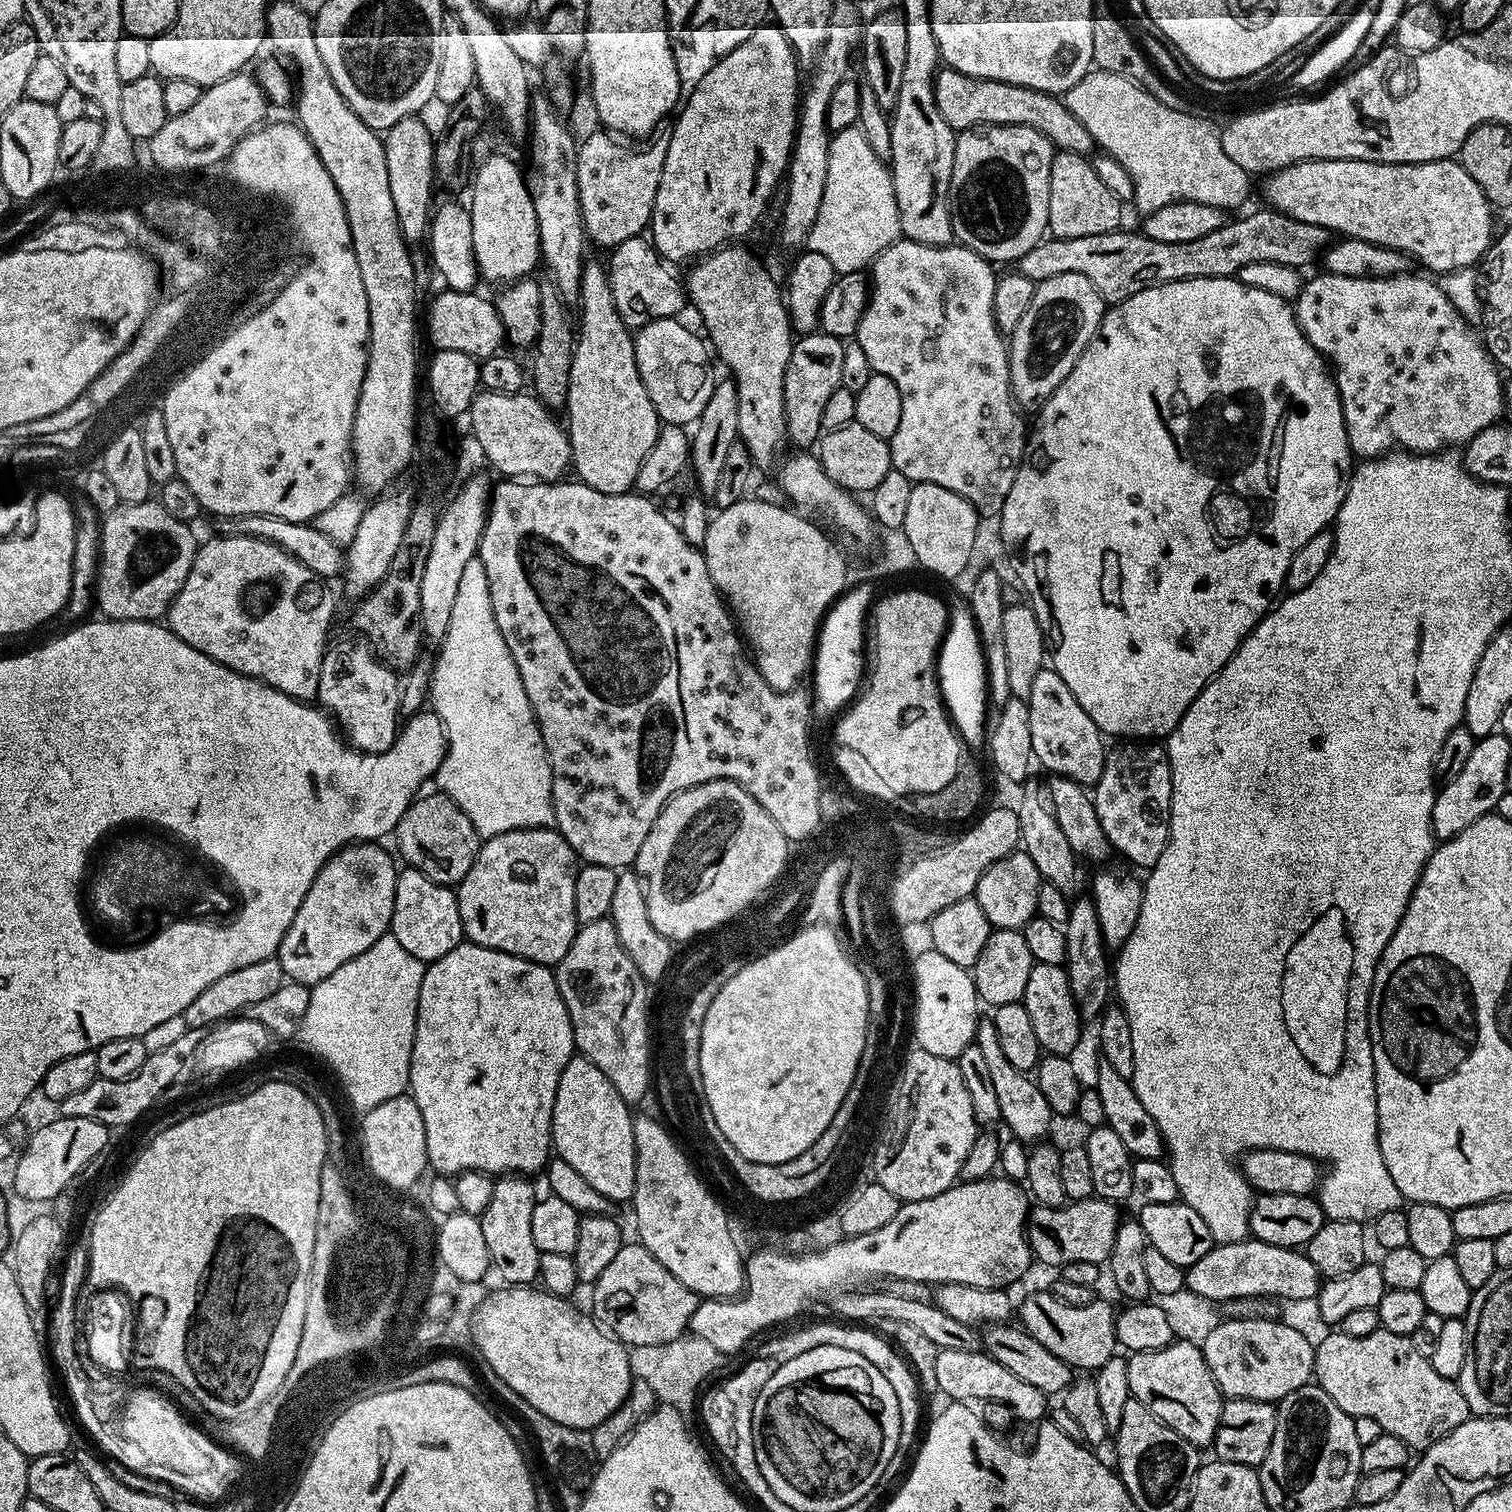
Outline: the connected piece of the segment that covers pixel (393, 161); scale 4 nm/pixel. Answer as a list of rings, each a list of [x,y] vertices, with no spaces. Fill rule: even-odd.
[[[419,115],[402,118],[389,128],[383,137],[386,150],[386,174],[390,174],[390,195],[394,201],[394,214],[398,218],[400,233],[410,246],[423,241],[430,227],[430,217],[434,212],[432,204],[432,184],[434,185],[434,132],[420,121]]]

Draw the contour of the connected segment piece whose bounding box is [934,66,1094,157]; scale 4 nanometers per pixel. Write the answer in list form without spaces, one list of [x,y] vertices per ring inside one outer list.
[[[944,66],[937,71],[934,82],[934,102],[938,106],[938,114],[946,118],[946,126],[953,130],[963,130],[965,128],[976,128],[980,124],[1009,124],[1010,126],[1030,126],[1052,143],[1053,149],[1061,152],[1073,152],[1079,156],[1091,157],[1094,152],[1092,135],[1074,114],[1064,105],[1063,99],[1059,95],[1049,94],[1042,90],[1034,90],[1026,86],[1018,86],[1010,82],[998,82],[997,80],[983,80],[974,78],[970,74],[962,74],[958,70]]]

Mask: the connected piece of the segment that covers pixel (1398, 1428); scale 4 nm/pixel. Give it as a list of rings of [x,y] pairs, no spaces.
[[[1377,1328],[1374,1334],[1366,1334],[1366,1338],[1350,1338],[1345,1332],[1332,1330],[1315,1345],[1316,1370],[1315,1383],[1320,1385],[1338,1406],[1350,1417],[1374,1418],[1381,1432],[1388,1432],[1394,1438],[1402,1438],[1402,1442],[1410,1450],[1423,1450],[1438,1442],[1446,1434],[1462,1426],[1470,1418],[1468,1403],[1462,1394],[1459,1383],[1442,1378],[1438,1370],[1434,1370],[1431,1359],[1418,1350],[1414,1350],[1411,1339],[1398,1334],[1390,1334],[1385,1328]]]

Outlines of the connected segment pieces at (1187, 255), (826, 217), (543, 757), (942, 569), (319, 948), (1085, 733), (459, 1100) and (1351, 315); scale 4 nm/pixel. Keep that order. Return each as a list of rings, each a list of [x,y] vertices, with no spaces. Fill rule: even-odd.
[[[1260,206],[1257,212],[1241,220],[1226,222],[1214,234],[1206,238],[1194,238],[1194,242],[1154,242],[1143,231],[1117,230],[1106,234],[1090,234],[1086,238],[1045,238],[1034,250],[1030,250],[1018,262],[1018,271],[1034,281],[1054,278],[1058,274],[1073,272],[1082,274],[1098,290],[1105,305],[1120,304],[1126,298],[1150,286],[1166,282],[1178,282],[1190,278],[1235,277],[1242,266],[1250,262],[1278,262],[1304,270],[1307,264],[1321,259],[1322,253],[1333,243],[1333,233],[1310,222],[1298,222],[1284,212]]]
[[[837,132],[831,137],[828,149],[828,177],[826,190],[820,207],[820,220],[808,233],[806,241],[807,251],[822,254],[822,258],[830,261],[830,266],[838,274],[846,272],[864,272],[876,259],[876,255],[886,250],[889,245],[887,239],[880,240],[888,232],[888,227],[899,225],[898,202],[894,198],[891,171],[883,163],[871,162],[864,168],[864,172],[848,172],[844,164],[836,160],[848,160],[852,152],[848,149],[848,132]],[[824,223],[848,223],[848,236],[840,232],[831,232]]]
[[[478,558],[466,562],[466,570],[462,570],[450,626],[439,648],[440,657],[435,657],[432,666],[430,708],[444,724],[448,750],[444,760],[436,765],[435,787],[449,796],[470,822],[474,822],[474,830],[482,838],[506,834],[510,830],[553,827],[556,815],[546,746],[532,713],[530,698],[526,698],[518,666],[514,666],[514,658],[506,646],[506,638],[502,638],[502,630],[498,630],[498,622],[494,622],[486,568]]]
[[[921,484],[912,489],[912,497],[906,509],[906,522],[903,530],[914,546],[914,553],[919,567],[952,582],[963,574],[967,563],[970,562],[972,551],[978,545],[976,523],[978,523],[978,517],[974,506],[970,506],[970,502],[966,502],[964,496],[946,490],[946,486]]]
[[[376,842],[349,844],[318,870],[280,943],[278,959],[289,981],[311,986],[330,978],[338,966],[370,950],[391,929],[398,864],[391,851],[380,847]]]
[[[1045,666],[1034,677],[1027,702],[1032,754],[1039,767],[1041,764],[1052,776],[1065,776],[1085,786],[1096,785],[1103,774],[1106,740],[1094,718],[1078,706],[1078,698],[1070,694],[1070,686],[1062,682],[1051,666]]]
[[[462,942],[450,950],[450,954],[442,954],[442,958],[431,961],[424,969],[422,978],[422,990],[418,990],[418,1014],[416,1015],[416,1029],[414,1030],[414,1046],[412,1047],[412,1057],[410,1058],[410,1078],[408,1086],[412,1101],[422,1110],[422,1126],[426,1126],[426,1150],[428,1151],[428,1163],[433,1173],[455,1177],[461,1172],[486,1172],[489,1174],[532,1174],[528,1172],[545,1171],[546,1165],[550,1159],[552,1147],[552,1115],[554,1114],[554,1098],[558,1094],[558,1078],[562,1078],[562,1070],[574,1059],[574,1045],[572,1043],[572,1027],[570,1026],[570,1014],[562,1002],[562,994],[556,985],[556,973],[549,965],[535,964],[526,958],[518,958],[514,954],[499,952],[486,946],[478,946],[471,942]]]
[[[1319,274],[1312,281],[1305,283],[1300,289],[1300,295],[1294,301],[1296,321],[1302,330],[1302,334],[1318,350],[1320,355],[1330,365],[1330,371],[1336,382],[1336,389],[1340,395],[1340,405],[1344,415],[1344,425],[1348,435],[1348,446],[1353,453],[1360,458],[1379,458],[1393,450],[1403,450],[1408,454],[1440,454],[1451,444],[1463,446],[1474,438],[1482,430],[1486,430],[1492,424],[1501,419],[1500,411],[1506,408],[1504,403],[1504,384],[1501,369],[1495,360],[1488,355],[1481,337],[1476,336],[1468,329],[1469,321],[1460,315],[1460,311],[1452,305],[1443,287],[1436,284],[1427,275],[1391,276],[1390,278],[1342,278],[1341,276],[1329,276]]]

